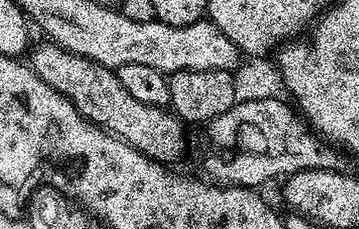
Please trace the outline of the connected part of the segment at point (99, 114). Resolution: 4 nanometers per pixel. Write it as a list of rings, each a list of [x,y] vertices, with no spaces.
[[[43,41],[31,47],[32,70],[42,80],[46,80],[50,88],[67,96],[83,118],[126,140],[126,144],[138,148],[148,158],[154,158],[157,162],[172,164],[175,158],[183,156],[184,149],[188,146],[188,134],[184,131],[186,126],[171,109],[134,100],[134,96],[130,96],[130,92],[122,88],[122,80],[118,80],[113,67],[98,64],[86,56],[78,56],[62,48],[57,42]]]

